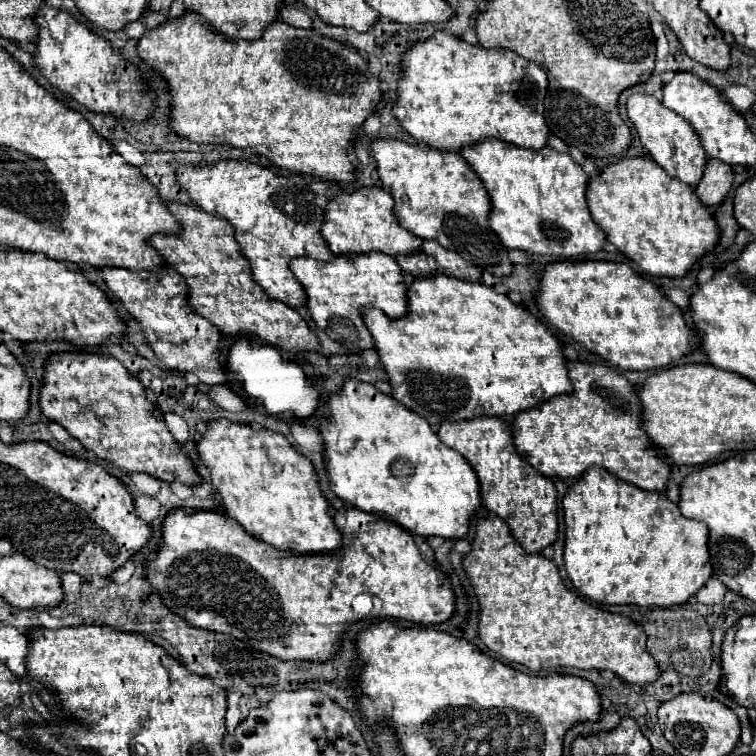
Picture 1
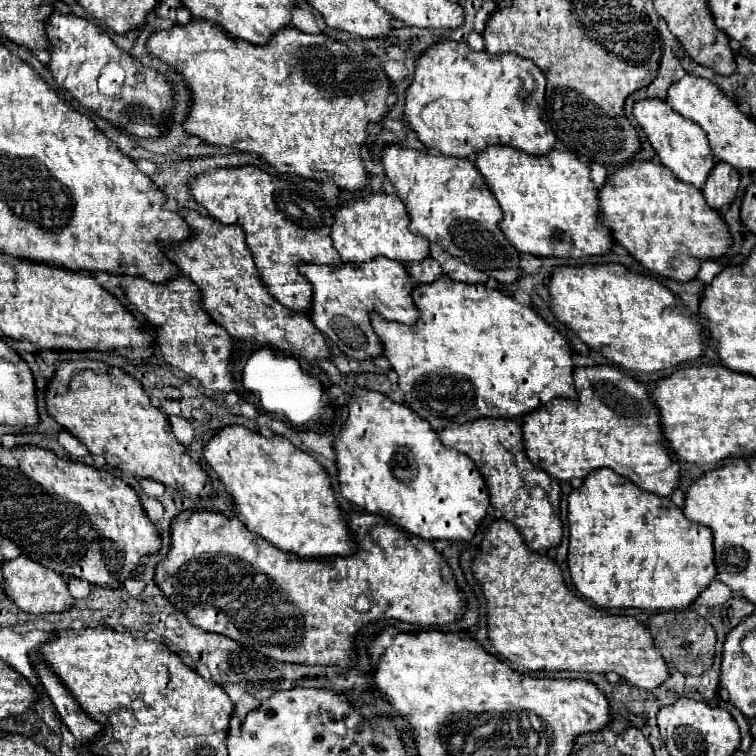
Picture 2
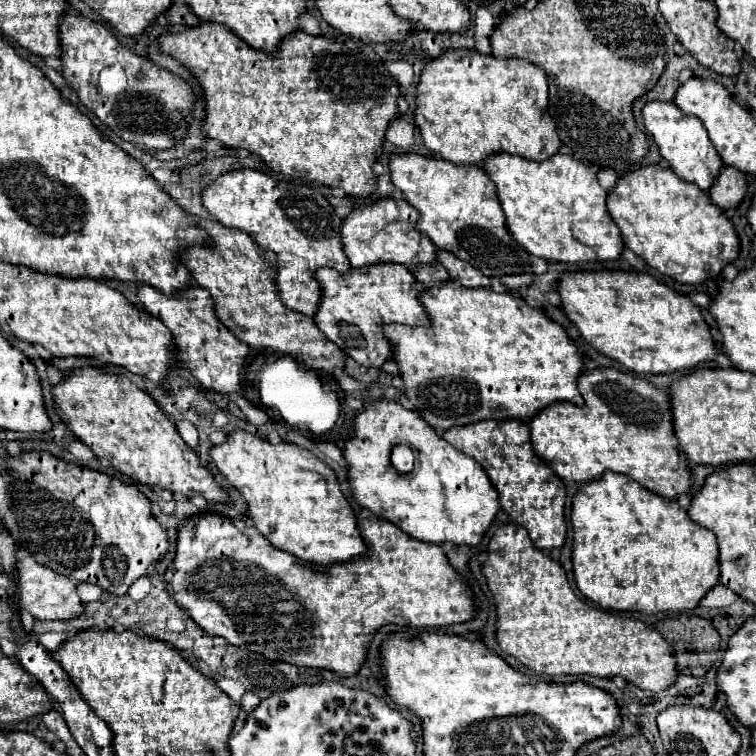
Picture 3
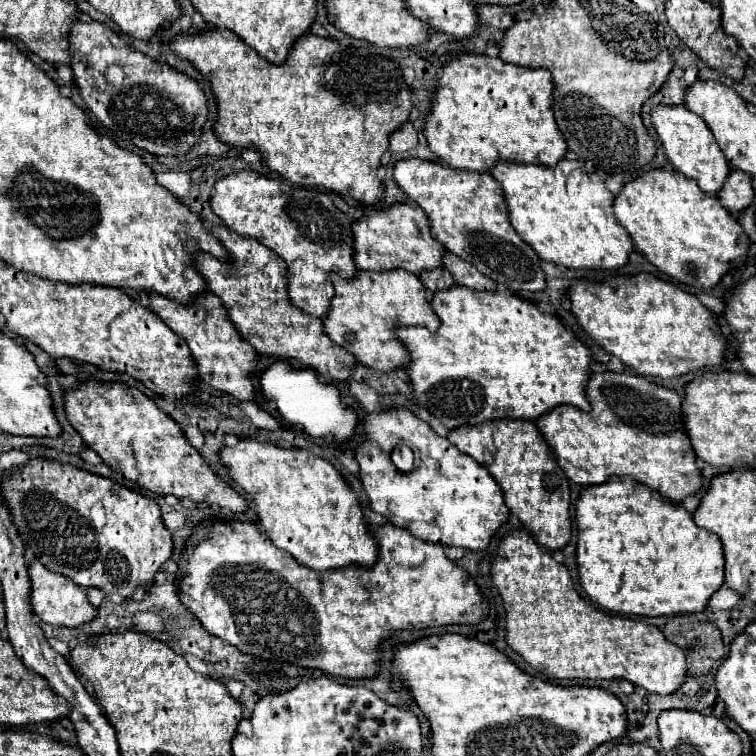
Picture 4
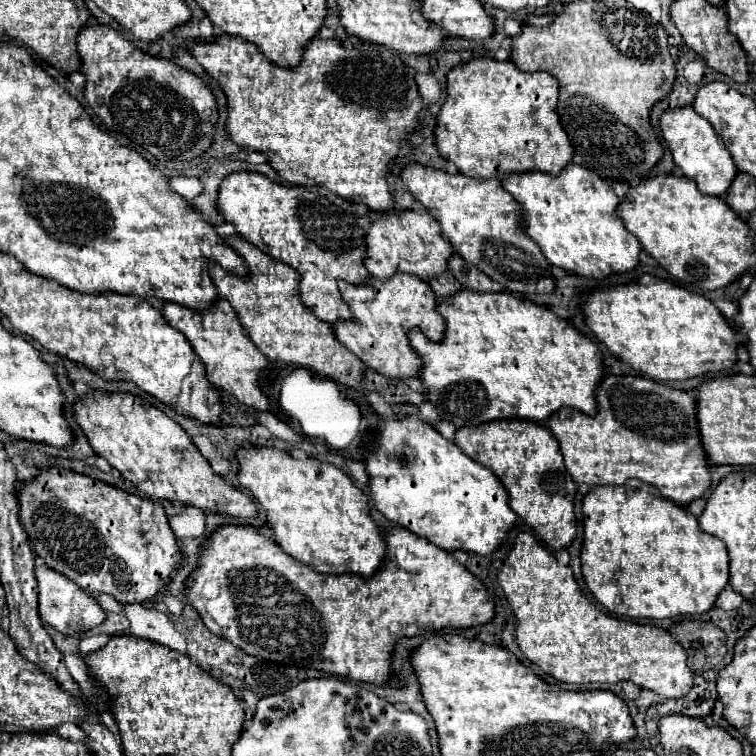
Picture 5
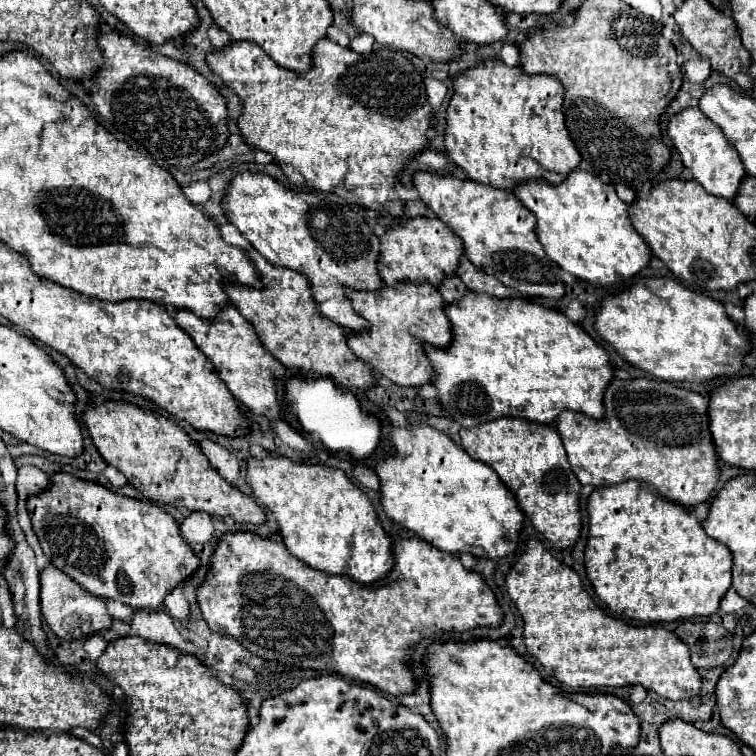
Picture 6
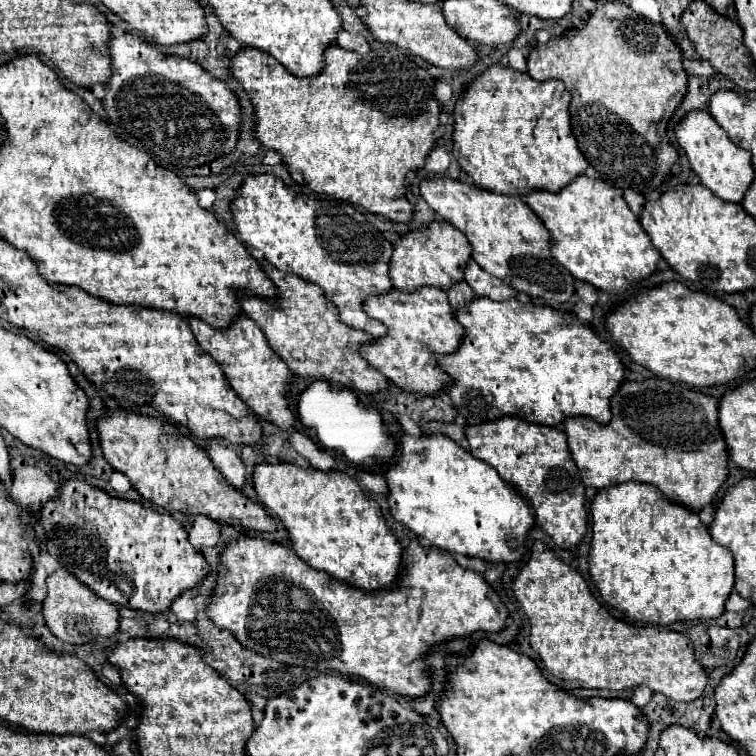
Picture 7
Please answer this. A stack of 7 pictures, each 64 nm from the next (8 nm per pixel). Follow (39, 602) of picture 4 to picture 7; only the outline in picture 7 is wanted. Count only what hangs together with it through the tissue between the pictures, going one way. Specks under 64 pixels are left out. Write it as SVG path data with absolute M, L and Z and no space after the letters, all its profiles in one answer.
M64 568L56 570L46 578L46 598L42 604L44 618L52 634L64 642L72 644L86 644L94 642L96 634L100 636L112 636L118 630L118 606L102 600L92 590L88 590L82 582L78 582L72 574L68 574Z

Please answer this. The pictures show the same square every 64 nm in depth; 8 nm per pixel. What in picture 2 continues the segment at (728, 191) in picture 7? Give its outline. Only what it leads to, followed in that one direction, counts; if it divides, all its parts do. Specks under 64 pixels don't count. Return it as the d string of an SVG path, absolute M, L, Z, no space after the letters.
M660 98L638 100L634 104L632 116L636 118L638 126L646 134L650 146L656 150L656 156L660 158L660 164L666 166L678 180L682 180L686 184L692 184L696 188L702 188L704 182L706 182L708 172L716 164L716 160L712 156L712 150L710 150L710 144L708 144L708 138L706 138L706 132L702 132L698 128L698 124L694 124L692 120L674 112Z

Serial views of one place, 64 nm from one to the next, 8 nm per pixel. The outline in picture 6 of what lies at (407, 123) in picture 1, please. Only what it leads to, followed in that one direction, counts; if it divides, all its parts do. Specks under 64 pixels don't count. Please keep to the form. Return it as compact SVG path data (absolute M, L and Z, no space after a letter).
M484 60L484 62L478 62L474 68L468 68L460 74L454 76L452 80L454 84L454 94L450 98L450 104L448 104L448 110L446 110L446 128L444 128L444 148L446 148L446 156L448 160L452 160L458 168L464 170L464 174L470 178L470 180L476 180L476 182L486 182L490 186L498 186L502 190L510 190L516 186L516 182L526 182L526 180L540 180L540 178L546 178L548 182L562 182L570 170L574 170L580 162L580 154L566 130L566 124L564 124L564 114L562 114L562 98L564 98L564 88L562 84L558 82L558 78L554 76L544 76L544 74L526 74L522 68L518 66L506 66L504 62L500 60Z

